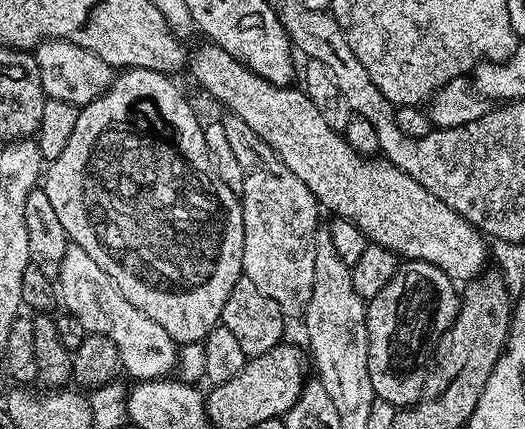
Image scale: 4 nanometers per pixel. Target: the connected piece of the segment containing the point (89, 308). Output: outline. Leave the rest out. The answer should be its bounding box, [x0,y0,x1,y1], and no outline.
[57,245,177,380]

